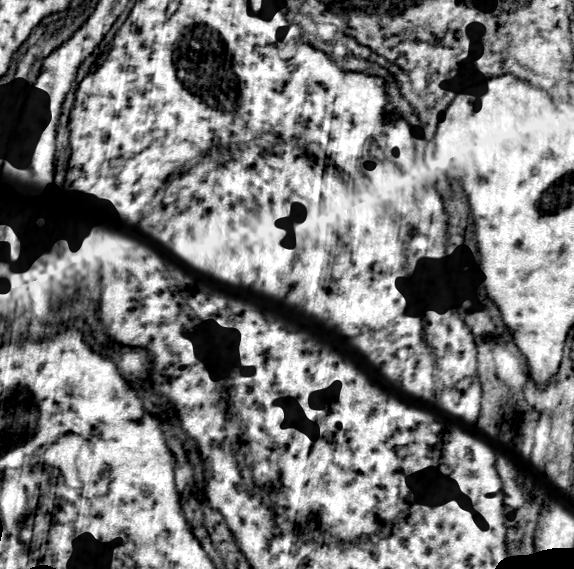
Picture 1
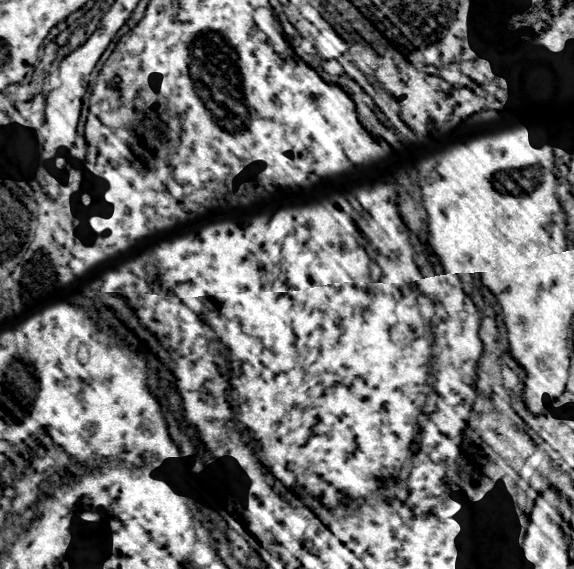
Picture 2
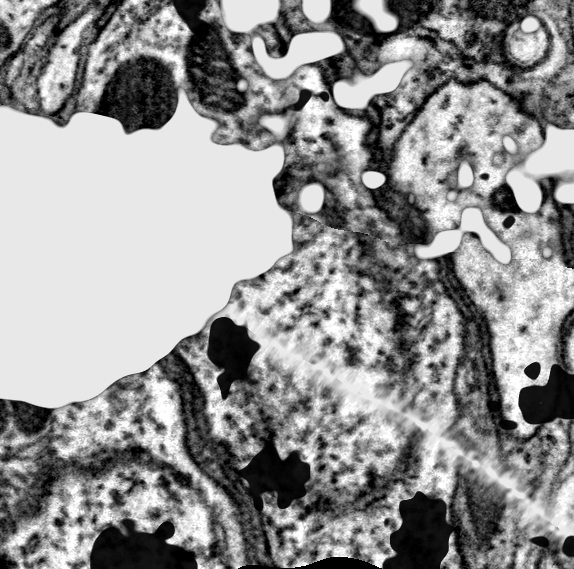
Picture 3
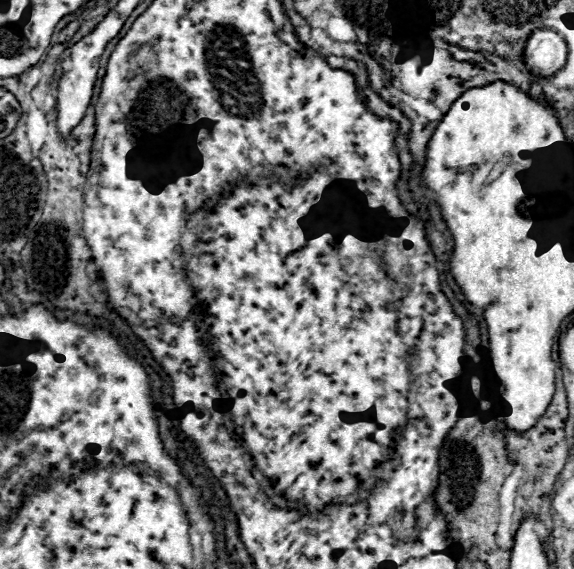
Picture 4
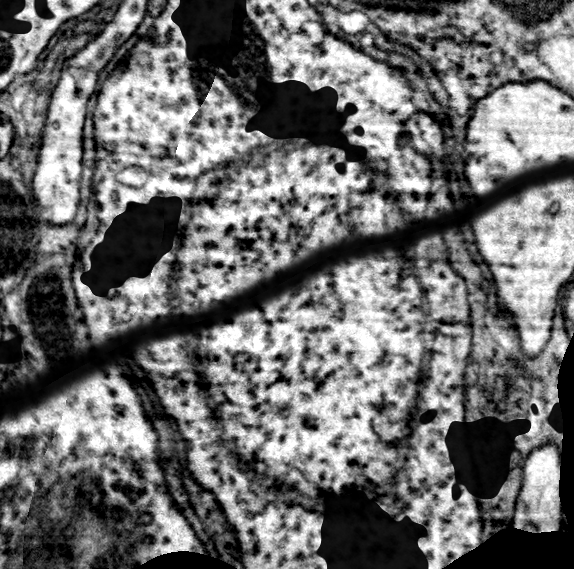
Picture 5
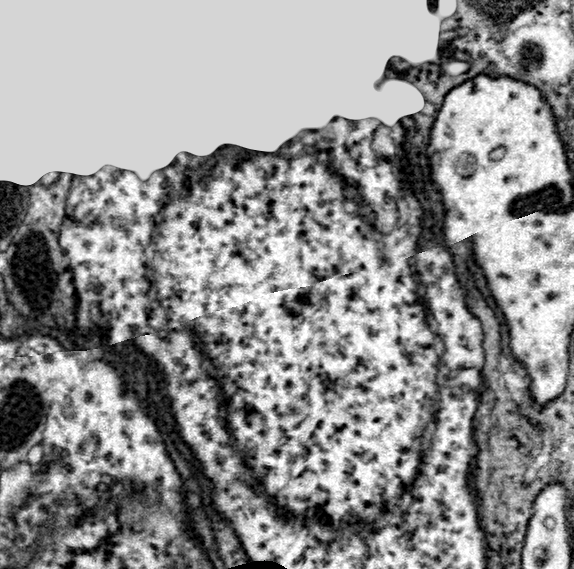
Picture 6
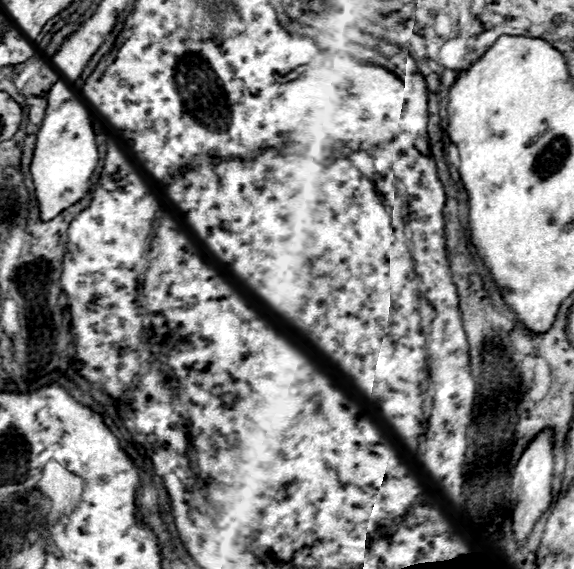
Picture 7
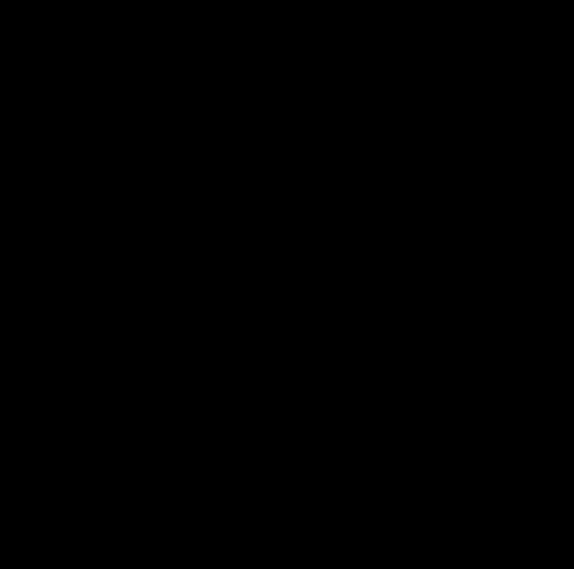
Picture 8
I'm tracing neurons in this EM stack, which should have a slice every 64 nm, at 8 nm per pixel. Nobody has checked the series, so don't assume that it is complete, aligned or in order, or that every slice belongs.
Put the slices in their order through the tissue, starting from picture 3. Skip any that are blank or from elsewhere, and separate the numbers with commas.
3, 4, 2, 6, 5, 1, 7

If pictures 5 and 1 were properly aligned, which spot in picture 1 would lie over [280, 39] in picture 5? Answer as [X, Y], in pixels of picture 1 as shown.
[250, 52]

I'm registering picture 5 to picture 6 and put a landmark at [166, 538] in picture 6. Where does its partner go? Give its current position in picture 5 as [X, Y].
[149, 496]

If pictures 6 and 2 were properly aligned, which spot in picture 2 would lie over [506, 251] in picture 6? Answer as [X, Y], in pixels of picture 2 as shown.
[466, 233]

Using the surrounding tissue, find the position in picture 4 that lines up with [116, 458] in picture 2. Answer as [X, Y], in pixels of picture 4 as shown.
[105, 474]

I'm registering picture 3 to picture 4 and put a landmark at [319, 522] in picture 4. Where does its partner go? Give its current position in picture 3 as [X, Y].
[340, 532]

